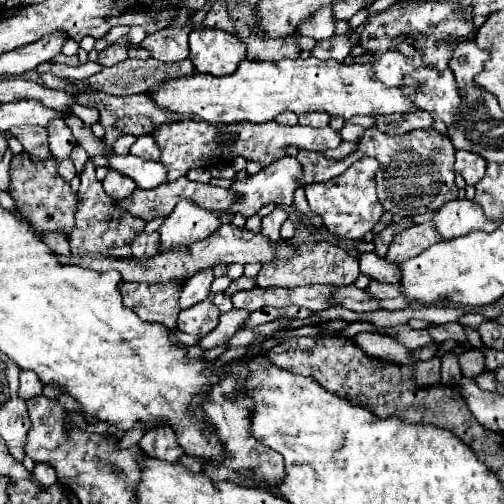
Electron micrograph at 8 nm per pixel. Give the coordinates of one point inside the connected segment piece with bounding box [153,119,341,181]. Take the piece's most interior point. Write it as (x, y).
(185, 145)

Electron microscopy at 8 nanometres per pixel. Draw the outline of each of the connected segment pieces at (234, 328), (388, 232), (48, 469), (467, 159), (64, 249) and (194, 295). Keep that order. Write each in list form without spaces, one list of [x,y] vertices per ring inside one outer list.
[[[231,309],[227,313],[223,313],[219,319],[219,325],[209,335],[199,339],[199,347],[213,349],[213,347],[225,345],[235,333],[239,333],[243,329],[247,317],[249,317],[249,311],[241,311],[241,309]]]
[[[403,219],[403,221],[399,221],[399,223],[391,223],[387,229],[383,229],[381,233],[377,233],[375,239],[373,239],[373,245],[375,245],[375,253],[377,253],[377,257],[385,257],[389,245],[391,245],[391,241],[393,241],[393,237],[395,237],[397,233],[401,233],[403,229],[407,229],[407,227],[411,227],[411,221]]]
[[[35,463],[35,469],[33,469],[33,475],[37,477],[37,481],[43,485],[43,487],[51,487],[53,483],[57,483],[57,477],[55,477],[55,469],[51,465],[43,465],[43,463]]]
[[[457,151],[457,161],[453,171],[463,175],[467,185],[477,185],[485,175],[485,165],[487,163],[483,157],[477,157],[475,153],[467,153],[467,151]]]
[[[57,231],[55,233],[43,233],[41,239],[47,243],[49,249],[53,249],[55,253],[59,255],[65,255],[65,257],[71,257],[71,251],[69,251],[69,241],[65,235],[59,235]]]
[[[205,269],[205,271],[189,277],[183,291],[181,291],[181,307],[187,309],[189,305],[193,305],[193,301],[207,299],[207,295],[211,293],[213,279],[215,277],[211,275],[211,269]]]

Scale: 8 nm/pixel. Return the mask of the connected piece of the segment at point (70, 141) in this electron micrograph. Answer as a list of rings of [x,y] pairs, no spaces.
[[[55,119],[55,121],[47,127],[47,131],[49,131],[51,155],[53,155],[55,159],[59,159],[59,161],[69,159],[71,149],[75,147],[75,139],[73,139],[71,129],[67,129],[67,123]]]

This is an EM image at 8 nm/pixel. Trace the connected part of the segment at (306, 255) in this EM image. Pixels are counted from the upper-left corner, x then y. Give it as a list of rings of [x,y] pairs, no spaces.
[[[299,243],[295,247],[295,257],[291,261],[271,261],[265,263],[257,275],[257,285],[259,287],[299,287],[299,285],[313,285],[313,283],[323,283],[323,285],[351,285],[359,277],[359,261],[351,255],[347,255],[341,247],[329,245],[329,243]]]

